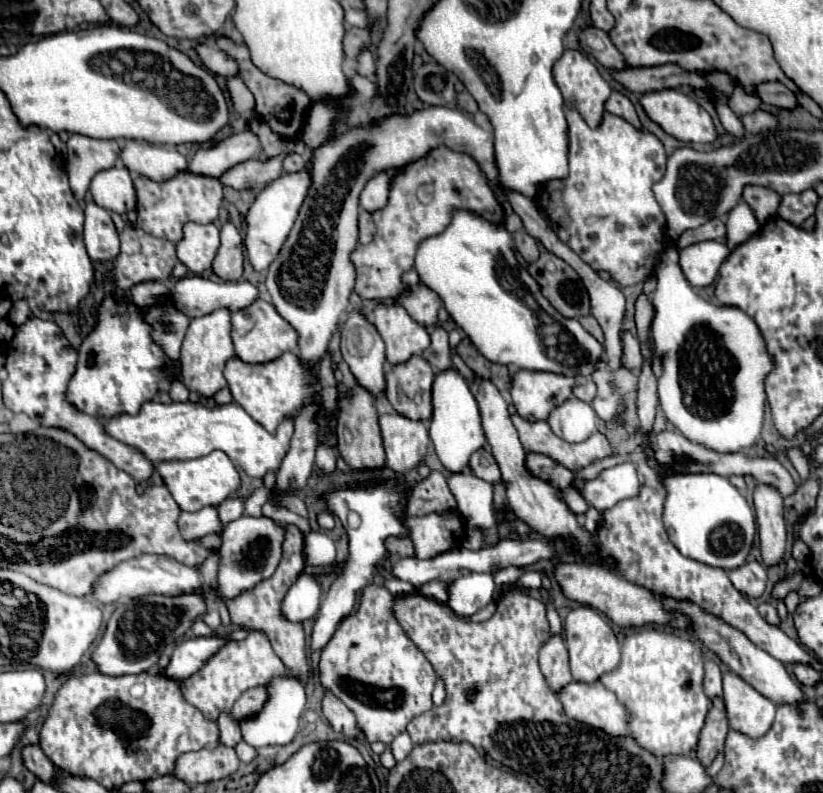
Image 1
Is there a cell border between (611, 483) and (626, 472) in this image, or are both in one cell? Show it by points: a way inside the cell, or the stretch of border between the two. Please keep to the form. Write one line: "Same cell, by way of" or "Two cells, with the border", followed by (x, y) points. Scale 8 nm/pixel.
Same cell, by way of (621, 482)

